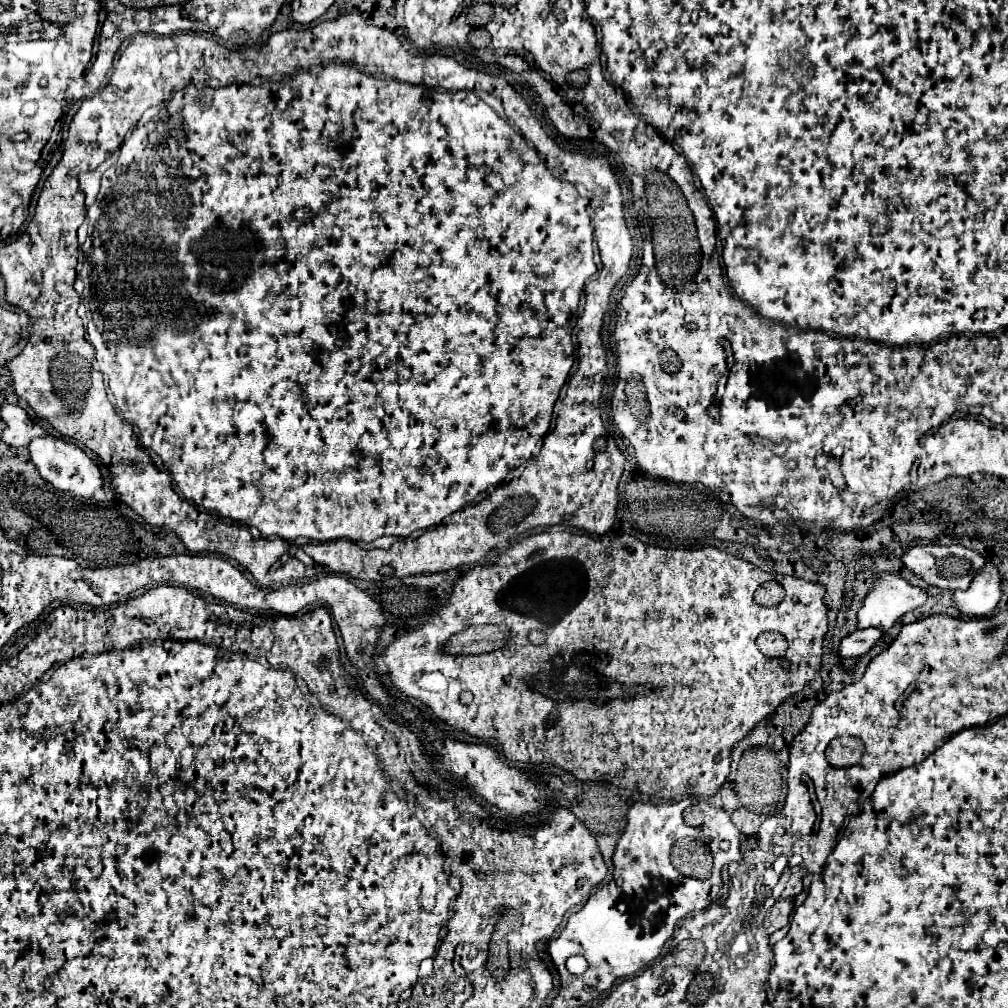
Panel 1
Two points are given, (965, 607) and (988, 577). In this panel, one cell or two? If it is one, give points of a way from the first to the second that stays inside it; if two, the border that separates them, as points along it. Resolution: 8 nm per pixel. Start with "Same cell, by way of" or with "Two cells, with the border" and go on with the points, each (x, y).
Same cell, by way of (978, 592)

